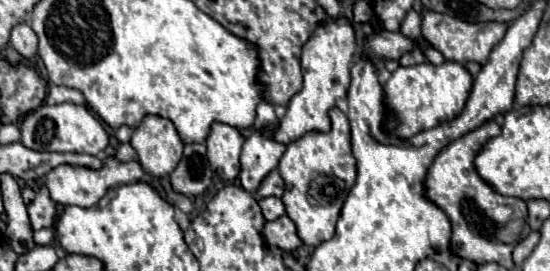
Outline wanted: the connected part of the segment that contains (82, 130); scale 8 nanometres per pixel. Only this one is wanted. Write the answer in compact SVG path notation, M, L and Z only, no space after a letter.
M42 104L38 110L30 112L22 120L22 144L32 150L50 150L50 152L78 152L100 156L108 146L108 134L100 120L86 108L76 104Z

